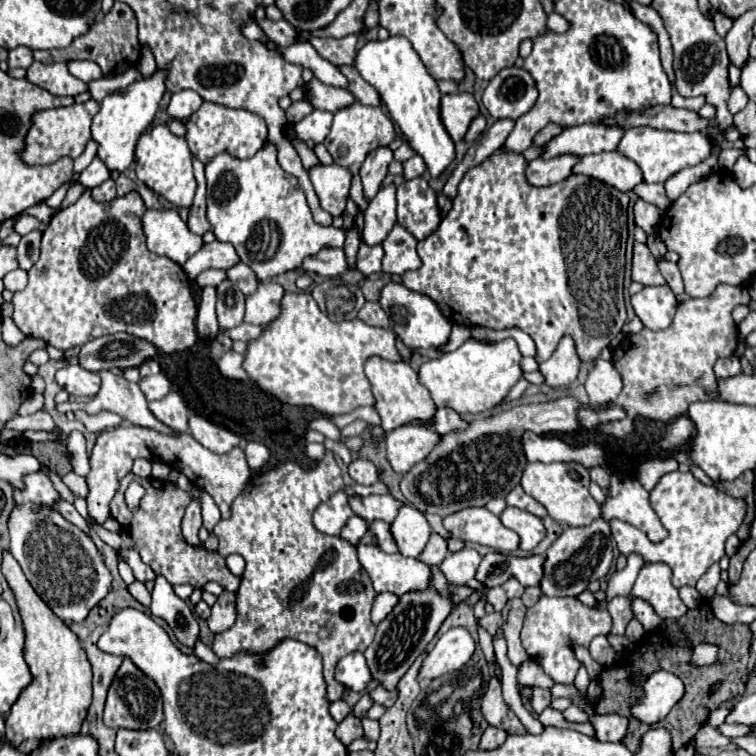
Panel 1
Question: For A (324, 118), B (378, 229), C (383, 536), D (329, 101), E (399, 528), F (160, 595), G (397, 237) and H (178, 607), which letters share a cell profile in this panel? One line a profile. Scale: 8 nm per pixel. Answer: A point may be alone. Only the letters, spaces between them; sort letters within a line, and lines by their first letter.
A
B
C
D
E
F H
G

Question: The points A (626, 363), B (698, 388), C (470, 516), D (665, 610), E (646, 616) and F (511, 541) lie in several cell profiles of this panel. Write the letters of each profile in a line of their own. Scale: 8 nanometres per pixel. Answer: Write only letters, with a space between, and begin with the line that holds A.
A B
C F
D
E

